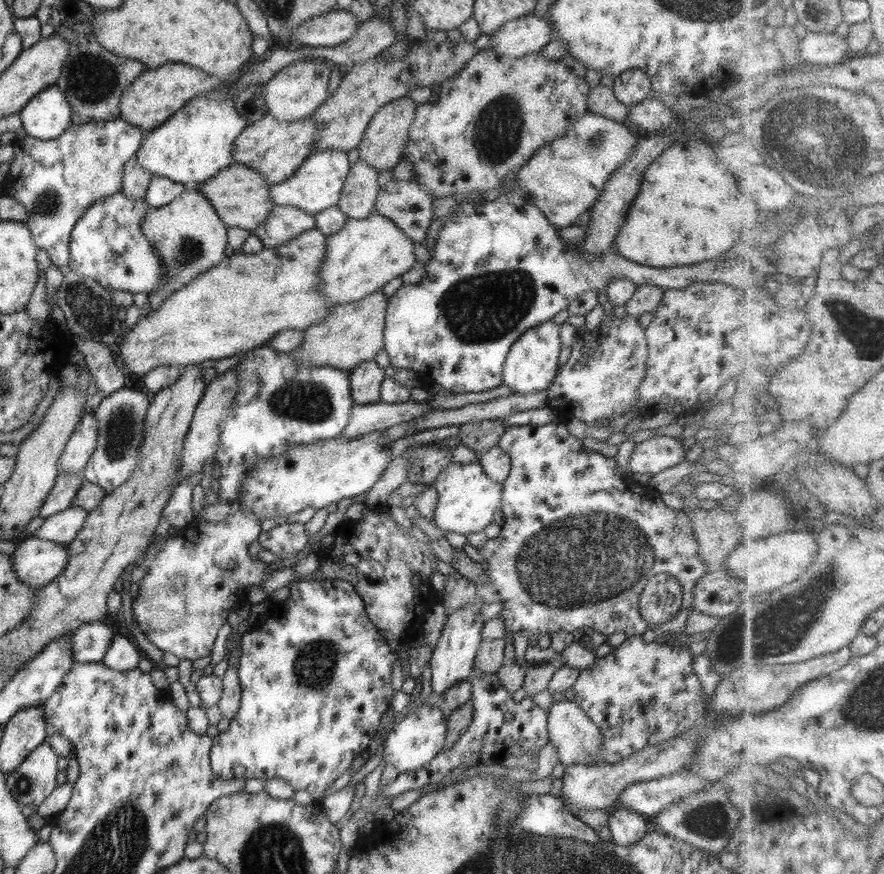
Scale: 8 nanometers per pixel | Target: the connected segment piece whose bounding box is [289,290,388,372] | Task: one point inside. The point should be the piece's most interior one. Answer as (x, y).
(352, 333)

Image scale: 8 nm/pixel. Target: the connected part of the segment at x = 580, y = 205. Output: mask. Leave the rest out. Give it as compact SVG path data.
M588 112L567 128L564 136L555 138L546 146L539 148L528 160L528 164L518 170L516 179L505 185L504 189L508 191L512 188L521 188L522 192L530 194L534 206L540 209L557 229L574 225L576 217L589 210L596 202L605 182L611 177L611 172L614 172L631 155L640 134L643 133L641 131L633 133L623 123Z

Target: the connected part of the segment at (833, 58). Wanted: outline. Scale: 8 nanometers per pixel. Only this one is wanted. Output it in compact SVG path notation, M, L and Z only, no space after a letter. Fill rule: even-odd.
M808 31L800 45L802 58L808 65L837 65L856 56L848 38L838 38L835 33L821 34Z

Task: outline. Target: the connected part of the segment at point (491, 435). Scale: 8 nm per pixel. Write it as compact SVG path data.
M474 421L460 424L457 434L461 444L476 452L491 450L499 443L501 434L507 429L502 421Z

